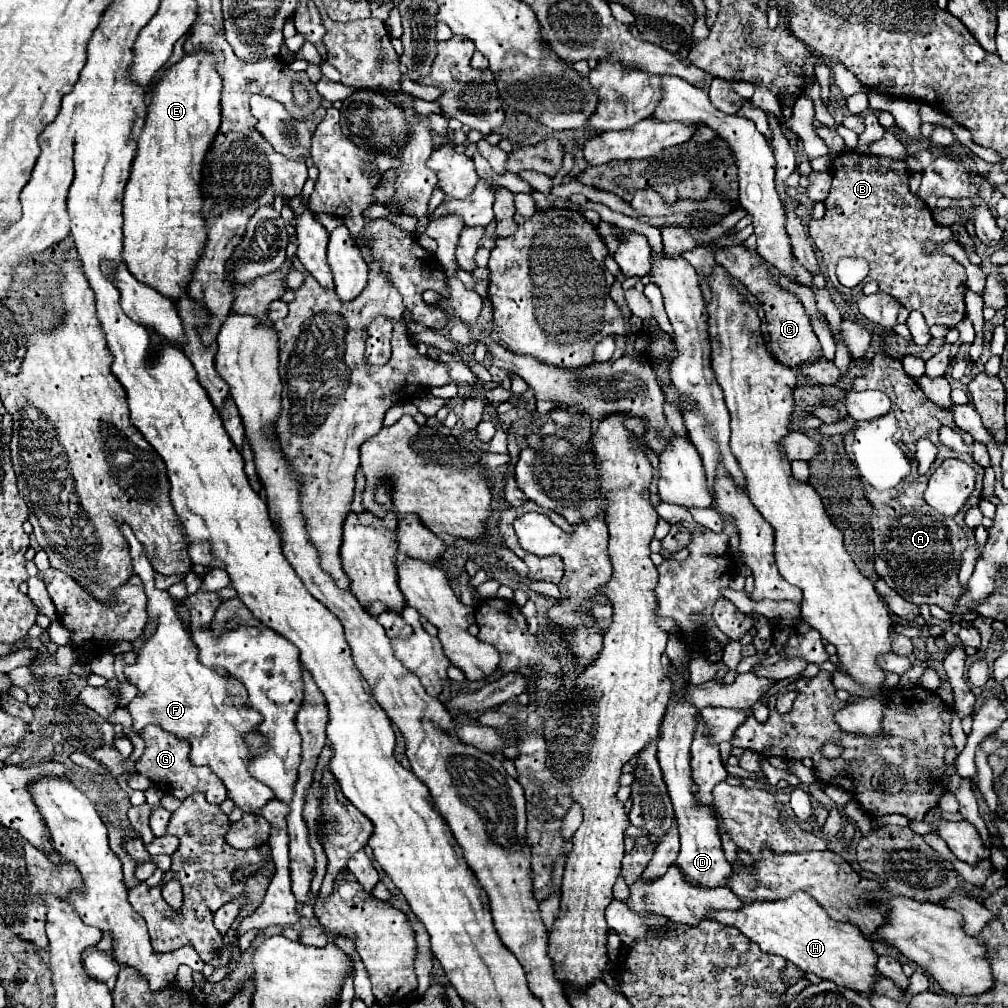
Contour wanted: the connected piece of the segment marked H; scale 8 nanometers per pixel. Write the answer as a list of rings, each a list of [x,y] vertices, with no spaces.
[[[801,891],[785,901],[749,903],[741,911],[709,911],[709,917],[741,929],[761,951],[779,955],[801,971],[813,973],[823,981],[833,981],[867,999],[871,997],[873,985],[879,981],[879,971],[875,967],[879,955],[873,951],[873,943],[857,929],[857,925],[833,921],[811,895]]]

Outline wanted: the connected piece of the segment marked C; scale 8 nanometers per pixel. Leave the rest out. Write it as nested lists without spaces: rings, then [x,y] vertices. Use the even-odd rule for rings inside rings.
[[[743,243],[719,247],[713,251],[713,255],[715,255],[715,261],[723,265],[739,283],[743,283],[747,291],[755,295],[757,301],[763,305],[771,353],[775,355],[779,363],[789,367],[799,367],[801,363],[815,363],[817,359],[821,359],[821,345],[811,327],[811,319],[803,309],[803,303],[791,291],[779,285],[779,277],[769,271],[771,265],[761,255],[749,251]]]

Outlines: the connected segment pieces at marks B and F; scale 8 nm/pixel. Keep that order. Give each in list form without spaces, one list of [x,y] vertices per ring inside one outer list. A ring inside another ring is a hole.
[[[857,151],[849,153],[839,153],[835,159],[831,159],[829,171],[833,175],[833,187],[829,193],[829,201],[837,201],[827,211],[827,217],[823,219],[813,219],[809,221],[809,235],[813,237],[813,243],[817,249],[823,253],[823,259],[829,263],[829,279],[833,287],[841,293],[849,295],[858,294],[863,286],[870,281],[877,281],[879,289],[883,293],[889,293],[893,299],[897,299],[903,307],[909,311],[921,311],[925,317],[927,325],[945,325],[945,327],[955,327],[959,321],[965,319],[965,269],[949,255],[923,255],[921,253],[921,243],[923,241],[949,241],[953,237],[949,227],[937,225],[931,209],[921,201],[917,195],[909,191],[909,169],[905,161],[889,159],[889,157],[875,157],[875,155],[863,155]],[[841,257],[863,257],[871,265],[871,271],[857,287],[848,289],[837,281],[835,275],[835,263]]]
[[[119,525],[125,539],[129,541],[129,547],[131,547],[131,557],[133,557],[133,571],[141,577],[143,585],[145,585],[145,593],[147,593],[147,613],[149,613],[149,619],[159,619],[159,625],[157,625],[157,631],[147,639],[147,641],[141,641],[137,639],[133,645],[141,645],[141,649],[137,651],[137,663],[135,665],[129,665],[125,667],[125,675],[127,679],[137,685],[139,689],[139,695],[127,705],[129,713],[133,715],[135,719],[135,725],[133,729],[135,731],[141,731],[145,725],[153,723],[153,725],[159,725],[163,731],[169,731],[173,733],[175,737],[187,741],[191,745],[191,753],[189,753],[189,761],[197,767],[209,767],[225,785],[227,789],[227,797],[235,803],[237,809],[241,809],[243,813],[253,813],[253,815],[261,815],[261,809],[271,801],[275,799],[273,791],[257,781],[255,777],[249,775],[247,771],[247,763],[251,759],[251,753],[249,753],[249,745],[245,743],[245,735],[249,731],[257,731],[257,725],[263,721],[261,713],[257,713],[255,709],[249,709],[249,699],[247,699],[247,691],[243,687],[243,683],[239,683],[237,679],[233,677],[221,677],[215,669],[211,667],[205,667],[199,663],[197,659],[197,647],[193,645],[191,641],[191,633],[183,627],[183,621],[179,619],[177,611],[175,611],[175,601],[169,599],[169,593],[167,591],[161,591],[155,587],[153,583],[153,567],[143,551],[143,545],[137,541],[137,537],[133,535],[131,527],[127,525]]]

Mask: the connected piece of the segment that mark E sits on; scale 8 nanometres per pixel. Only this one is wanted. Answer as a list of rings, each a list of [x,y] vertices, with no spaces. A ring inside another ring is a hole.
[[[193,53],[185,55],[173,65],[165,77],[149,89],[149,105],[143,133],[139,137],[139,149],[131,167],[131,177],[125,187],[123,199],[123,263],[135,279],[157,289],[161,295],[177,301],[193,281],[193,269],[201,259],[207,241],[207,225],[203,219],[203,193],[201,193],[201,169],[205,155],[221,125],[221,77],[215,71],[213,55]]]

